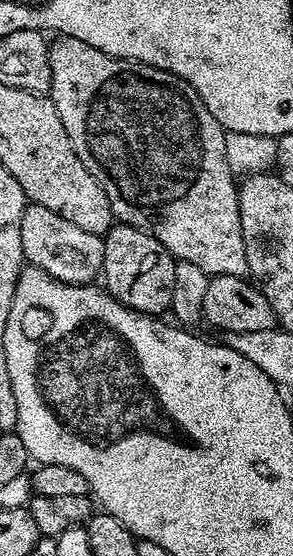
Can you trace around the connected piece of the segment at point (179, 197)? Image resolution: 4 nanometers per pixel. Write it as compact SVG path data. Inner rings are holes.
M66 36L56 37L49 45L49 68L51 69L51 89L49 97L54 102L61 116L61 124L65 124L65 132L89 173L98 180L105 196L109 196L111 213L122 225L136 226L149 232L171 255L180 262L197 264L207 275L238 274L249 275L249 260L245 256L245 240L241 232L241 212L239 211L239 188L237 174L232 170L226 158L226 133L220 122L205 108L199 99L199 93L189 82L170 74L167 70L159 70L144 62L130 62L128 58L115 58L101 48L93 48L93 44L85 44L85 40L77 40Z

